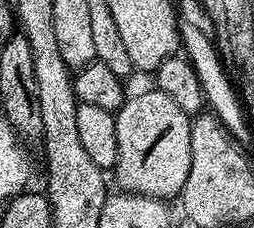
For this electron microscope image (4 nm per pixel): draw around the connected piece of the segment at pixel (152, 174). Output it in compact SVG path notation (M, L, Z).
M150 87L147 93L127 96L126 102L114 114L116 123L116 163L112 170L112 177L118 180L117 188L124 193L135 193L145 197L159 199L177 198L181 194L184 183L188 179L188 167L192 167L192 139L190 138L191 118L168 95Z

